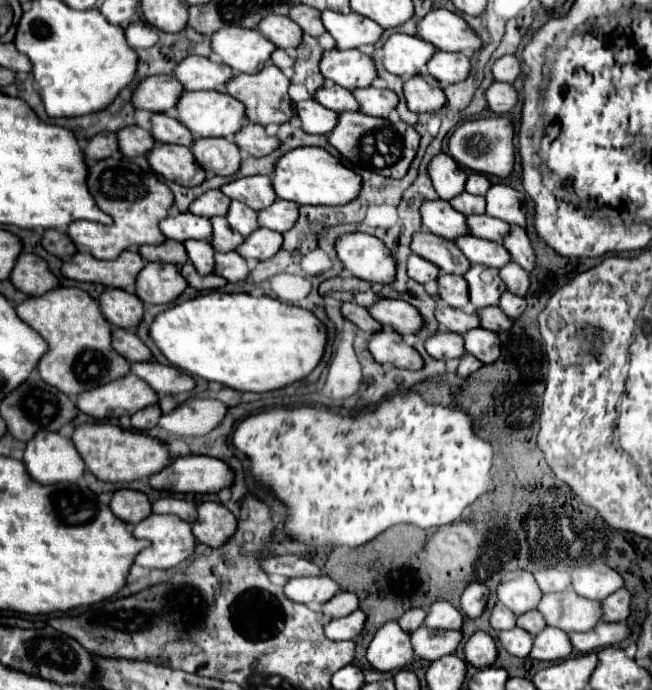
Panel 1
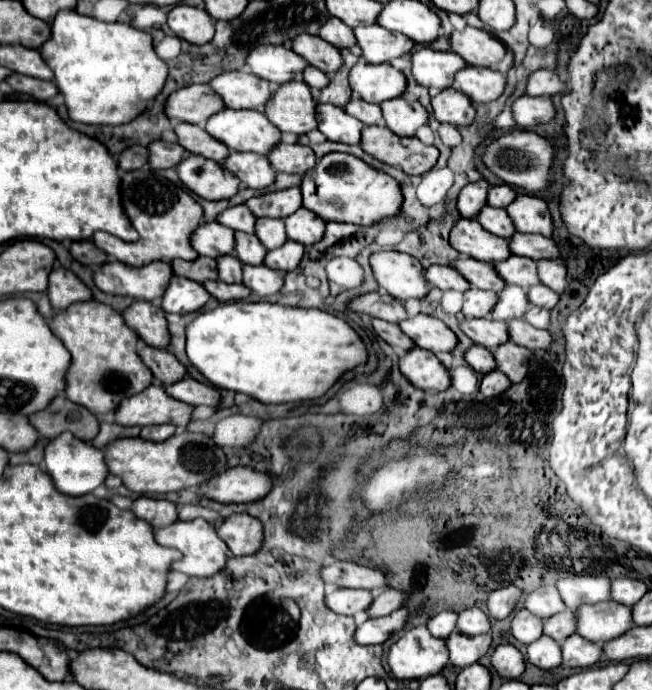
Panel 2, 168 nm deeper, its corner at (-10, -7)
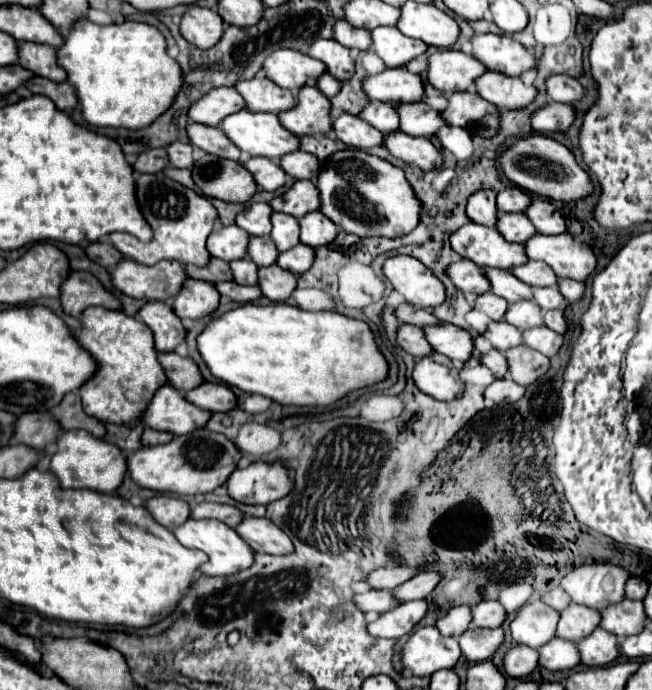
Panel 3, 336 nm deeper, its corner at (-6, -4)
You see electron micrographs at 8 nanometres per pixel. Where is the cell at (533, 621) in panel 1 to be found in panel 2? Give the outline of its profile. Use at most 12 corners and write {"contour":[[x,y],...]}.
{"contour":[[572,610],[544,622],[544,634],[556,642],[576,634]]}

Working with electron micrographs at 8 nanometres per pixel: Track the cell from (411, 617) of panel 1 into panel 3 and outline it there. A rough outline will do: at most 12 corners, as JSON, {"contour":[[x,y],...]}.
{"contour":[[452,607],[436,627],[460,637],[470,623],[470,607]]}

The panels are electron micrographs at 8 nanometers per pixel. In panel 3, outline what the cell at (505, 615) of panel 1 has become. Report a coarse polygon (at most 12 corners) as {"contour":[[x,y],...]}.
{"contour":[[528,601],[510,623],[520,645],[538,649],[556,635],[560,613]]}

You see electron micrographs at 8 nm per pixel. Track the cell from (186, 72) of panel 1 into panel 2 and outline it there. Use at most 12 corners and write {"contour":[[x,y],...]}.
{"contour":[[250,72],[210,86],[234,110],[264,110],[274,86]]}

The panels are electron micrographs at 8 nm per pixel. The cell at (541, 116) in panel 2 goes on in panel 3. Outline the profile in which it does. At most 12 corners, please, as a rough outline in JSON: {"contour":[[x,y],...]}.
{"contour":[[568,103],[538,107],[530,125],[538,133],[566,131],[574,121]]}

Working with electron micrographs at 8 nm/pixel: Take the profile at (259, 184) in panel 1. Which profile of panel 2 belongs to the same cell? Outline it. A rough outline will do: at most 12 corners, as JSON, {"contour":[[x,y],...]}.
{"contour":[[302,190],[250,198],[258,218],[286,218],[302,208]]}

